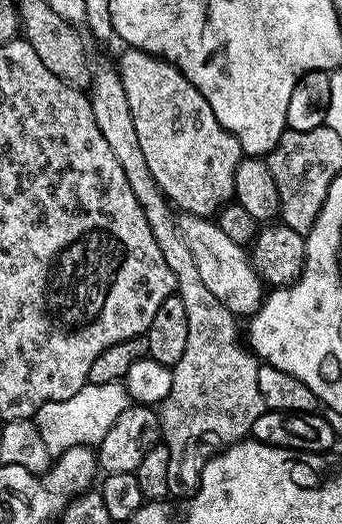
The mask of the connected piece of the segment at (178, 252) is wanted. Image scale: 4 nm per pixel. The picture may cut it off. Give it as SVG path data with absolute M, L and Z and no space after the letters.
M117 68L98 69L94 73L94 78L92 77L93 73L89 78L89 81L91 81L90 89L88 88L88 96L90 98L90 106L92 107L92 115L96 115L96 127L100 127L100 132L104 135L104 139L108 139L108 147L112 147L112 155L116 155L120 167L124 167L124 175L128 179L128 187L132 187L132 195L136 195L136 199L144 211L144 219L148 219L148 227L152 227L152 235L156 235L156 243L160 243L160 251L164 251L164 263L168 263L168 267L172 267L176 295L184 303L184 311L188 315L188 347L184 347L184 355L180 355L180 363L172 366L172 387L168 391L168 395L160 402L160 416L162 419L162 441L168 451L168 494L171 498L182 497L181 499L189 499L198 492L202 483L202 472L208 462L215 455L222 452L223 449L227 449L229 445L235 445L238 441L247 440L250 437L252 423L256 423L256 419L260 419L260 415L267 412L264 397L260 395L260 387L256 380L260 361L244 344L243 338L242 341L238 338L239 318L235 314L230 313L228 307L224 307L224 303L220 303L220 299L216 299L216 295L212 295L212 291L208 291L208 287L204 287L204 279L200 279L200 271L196 269L196 259L192 257L192 251L188 249L188 243L182 237L182 232L178 230L175 210L160 191L156 179L152 179L152 171L148 171L148 162L144 160L144 154L140 151L140 142L136 136L136 126L132 123L132 110L128 107L128 95L124 95L124 83L120 79Z

